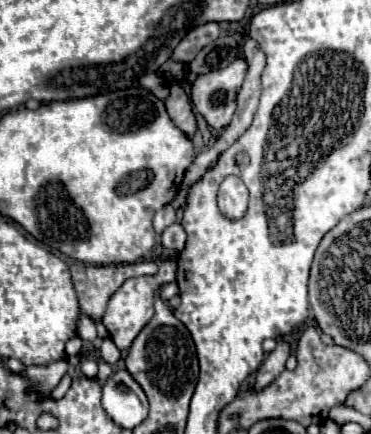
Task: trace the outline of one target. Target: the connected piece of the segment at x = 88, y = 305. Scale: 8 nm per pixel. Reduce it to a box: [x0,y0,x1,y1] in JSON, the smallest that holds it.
[71,261,157,321]

